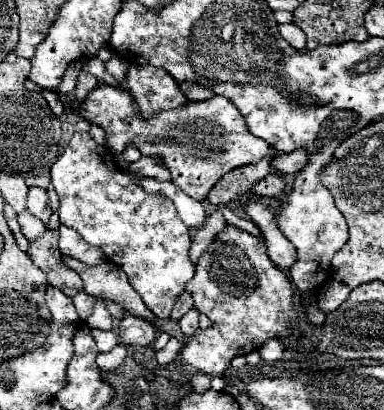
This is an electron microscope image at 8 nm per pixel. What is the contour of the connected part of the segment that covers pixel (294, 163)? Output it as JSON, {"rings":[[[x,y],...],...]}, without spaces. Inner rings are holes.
{"rings":[[[295,150],[289,154],[277,154],[273,160],[273,168],[279,174],[297,174],[301,172],[309,162],[309,154],[305,154],[305,150]]]}

